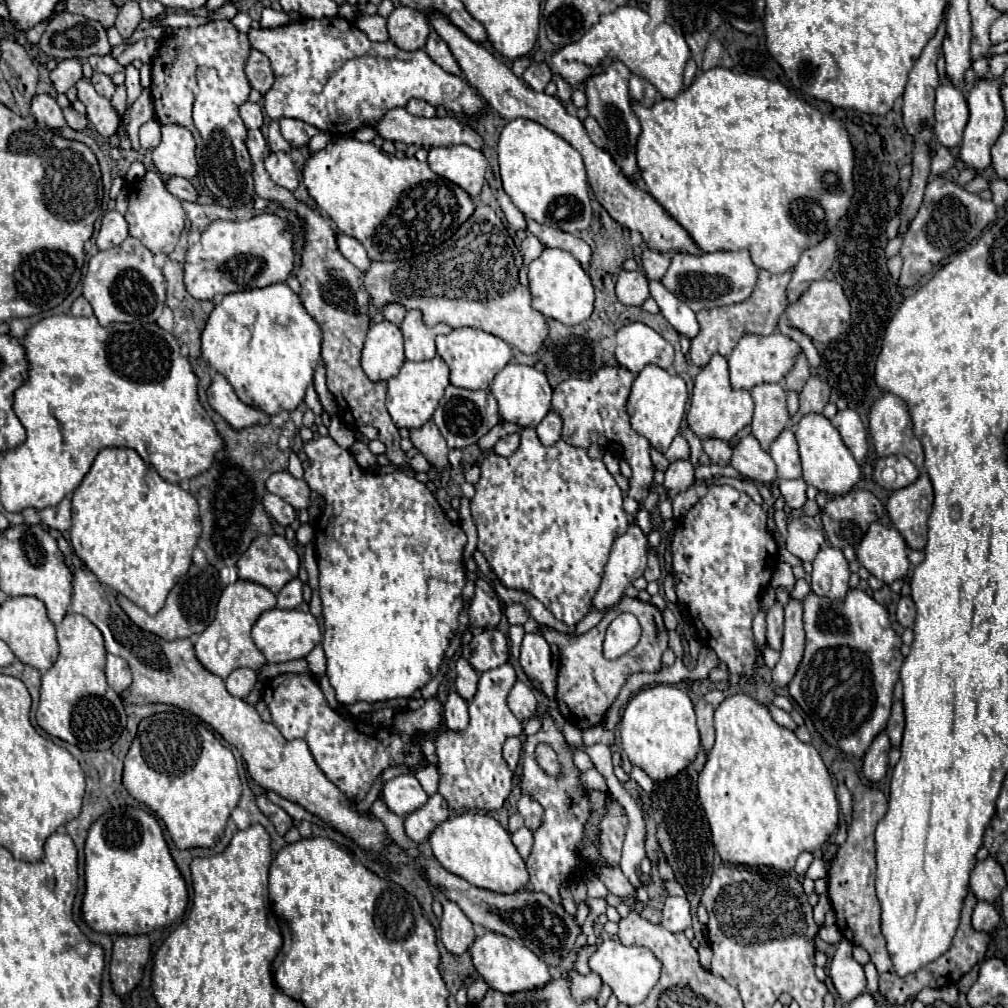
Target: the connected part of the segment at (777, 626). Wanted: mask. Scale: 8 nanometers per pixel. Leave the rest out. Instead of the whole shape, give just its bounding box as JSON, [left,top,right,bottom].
[767,600,783,650]

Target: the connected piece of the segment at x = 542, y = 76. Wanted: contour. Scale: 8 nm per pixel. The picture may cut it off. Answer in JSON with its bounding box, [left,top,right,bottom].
[523,62,553,92]

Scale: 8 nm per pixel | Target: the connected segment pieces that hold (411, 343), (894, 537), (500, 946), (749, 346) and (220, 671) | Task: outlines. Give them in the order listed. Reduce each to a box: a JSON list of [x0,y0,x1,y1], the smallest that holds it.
[[401,310,451,362],[857,522,909,584],[469,932,551,994],[727,334,799,390],[195,580,277,678]]

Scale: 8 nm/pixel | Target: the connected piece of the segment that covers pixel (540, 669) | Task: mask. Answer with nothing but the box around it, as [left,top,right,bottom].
[519,632,557,700]

